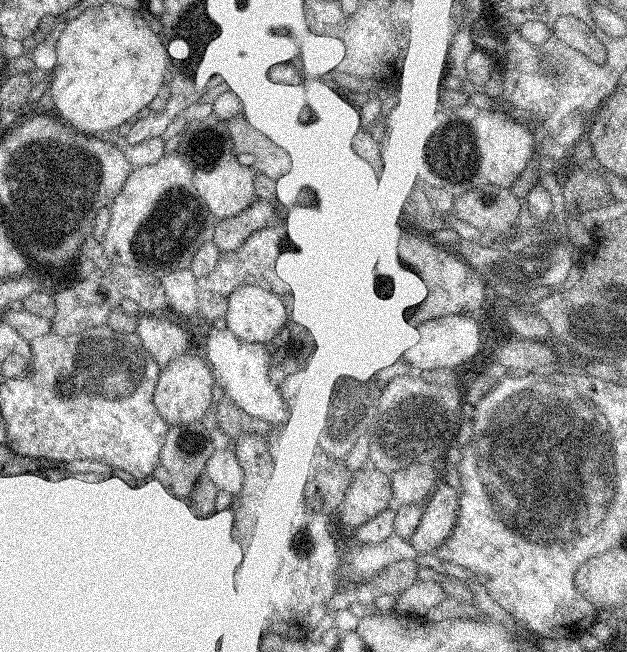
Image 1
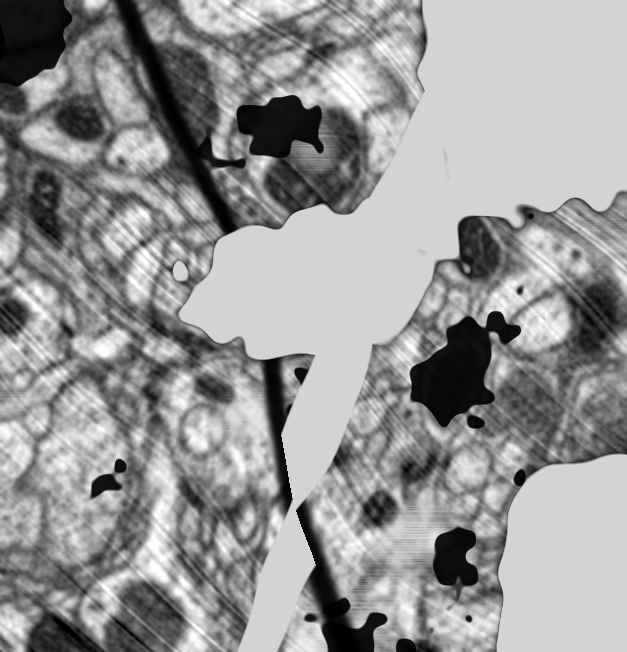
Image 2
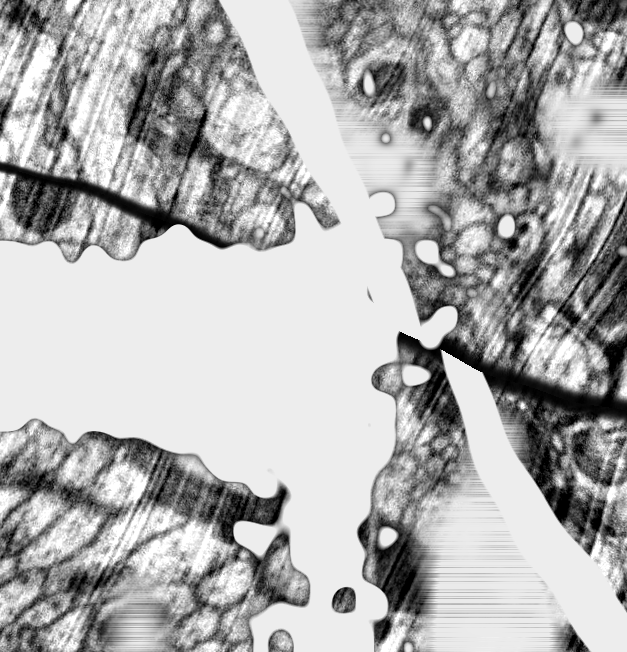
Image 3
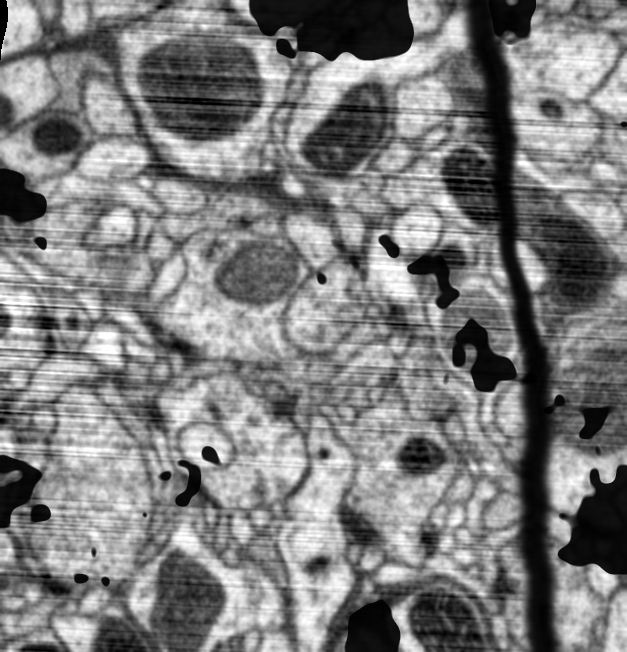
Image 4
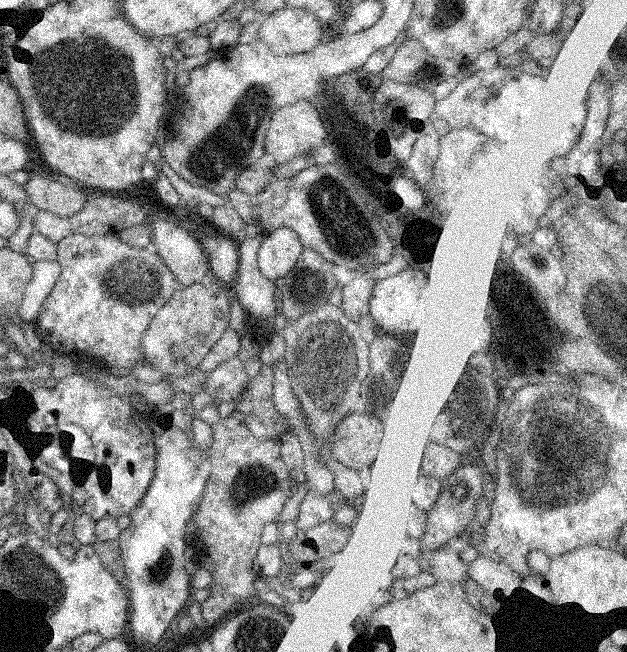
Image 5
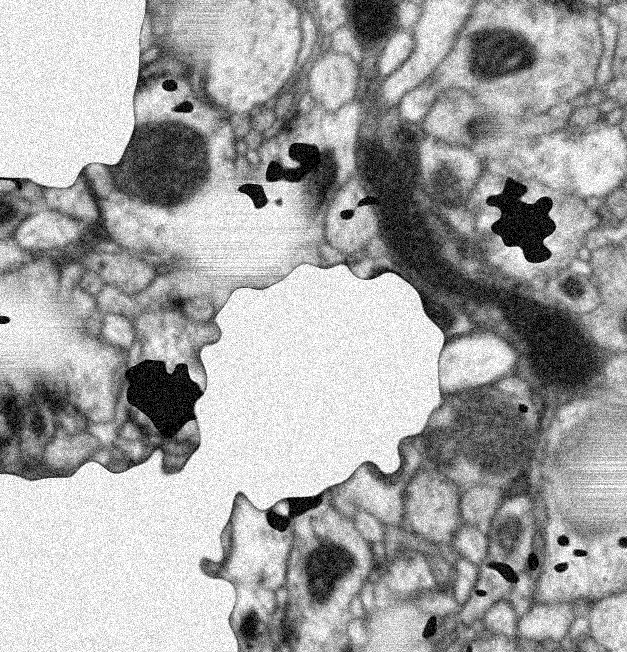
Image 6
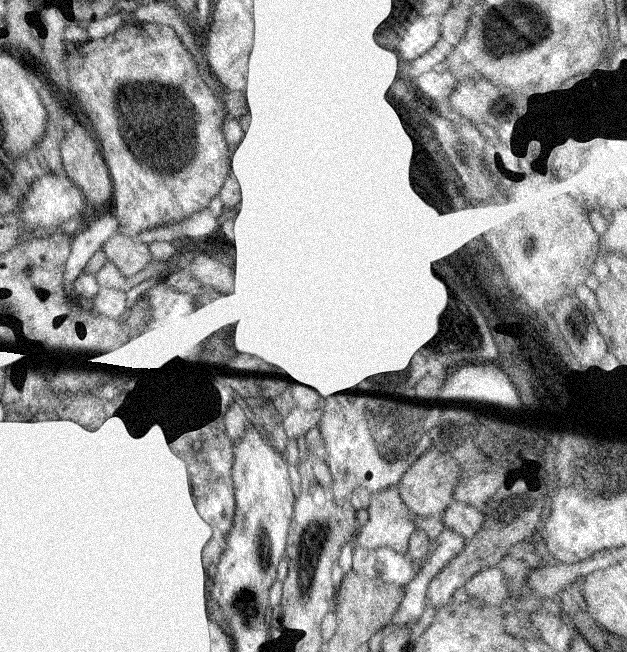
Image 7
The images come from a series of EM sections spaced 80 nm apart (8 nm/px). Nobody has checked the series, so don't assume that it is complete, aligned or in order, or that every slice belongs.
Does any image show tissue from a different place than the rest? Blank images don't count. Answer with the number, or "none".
3

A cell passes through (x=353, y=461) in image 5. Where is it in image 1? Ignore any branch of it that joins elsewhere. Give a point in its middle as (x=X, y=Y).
(x=368, y=494)

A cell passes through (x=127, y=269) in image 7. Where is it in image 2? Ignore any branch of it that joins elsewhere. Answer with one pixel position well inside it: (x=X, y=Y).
(x=198, y=205)

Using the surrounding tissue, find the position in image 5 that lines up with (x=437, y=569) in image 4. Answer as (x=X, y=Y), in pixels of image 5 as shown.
(x=261, y=590)

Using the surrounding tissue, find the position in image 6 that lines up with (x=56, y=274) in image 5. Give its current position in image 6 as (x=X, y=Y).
(x=132, y=353)

